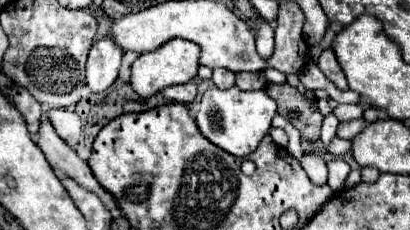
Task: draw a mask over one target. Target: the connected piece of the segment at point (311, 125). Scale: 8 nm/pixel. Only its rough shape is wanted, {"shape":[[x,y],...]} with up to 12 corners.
{"shape":[[289,84],[265,92],[305,140],[319,138],[323,116]]}

